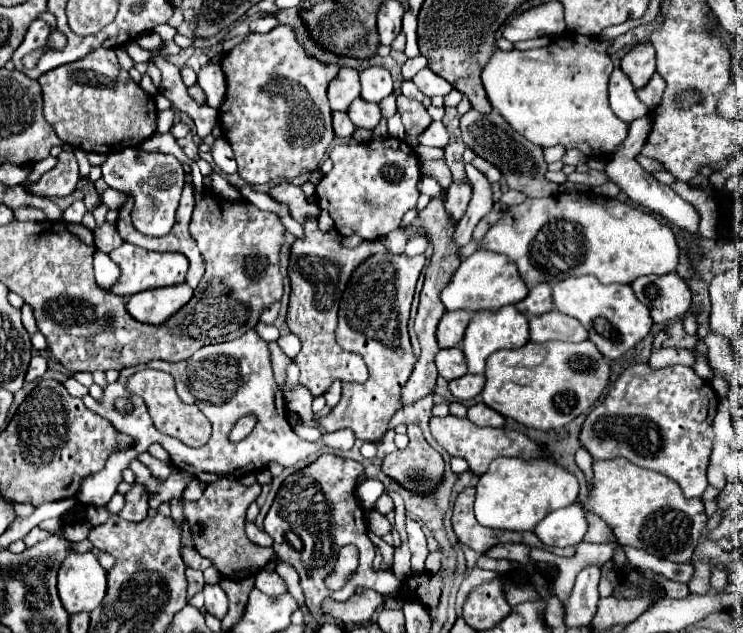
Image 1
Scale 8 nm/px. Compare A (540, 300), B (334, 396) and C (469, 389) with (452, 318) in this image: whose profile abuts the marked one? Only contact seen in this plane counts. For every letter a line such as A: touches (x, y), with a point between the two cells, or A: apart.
A: apart
B: apart
C: apart

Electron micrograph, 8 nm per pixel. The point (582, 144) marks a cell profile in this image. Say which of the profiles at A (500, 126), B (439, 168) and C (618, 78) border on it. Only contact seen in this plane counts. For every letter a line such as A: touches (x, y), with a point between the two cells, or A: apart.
A: touches (516, 129)
B: apart
C: touches (609, 101)

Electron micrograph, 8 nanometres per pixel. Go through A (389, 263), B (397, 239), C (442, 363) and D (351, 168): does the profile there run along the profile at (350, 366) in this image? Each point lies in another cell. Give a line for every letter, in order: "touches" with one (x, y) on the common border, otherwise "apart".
A: touches (337, 325)
B: touches (385, 245)
C: apart
D: touches (372, 239)

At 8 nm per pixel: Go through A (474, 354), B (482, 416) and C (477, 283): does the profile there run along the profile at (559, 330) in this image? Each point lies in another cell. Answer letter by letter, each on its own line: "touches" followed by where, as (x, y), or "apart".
A: touches (528, 330)
B: apart
C: apart

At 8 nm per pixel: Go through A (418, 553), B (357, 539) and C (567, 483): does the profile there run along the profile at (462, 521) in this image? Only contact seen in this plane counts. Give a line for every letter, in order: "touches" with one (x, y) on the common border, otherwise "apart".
A: apart
B: apart
C: touches (492, 527)

